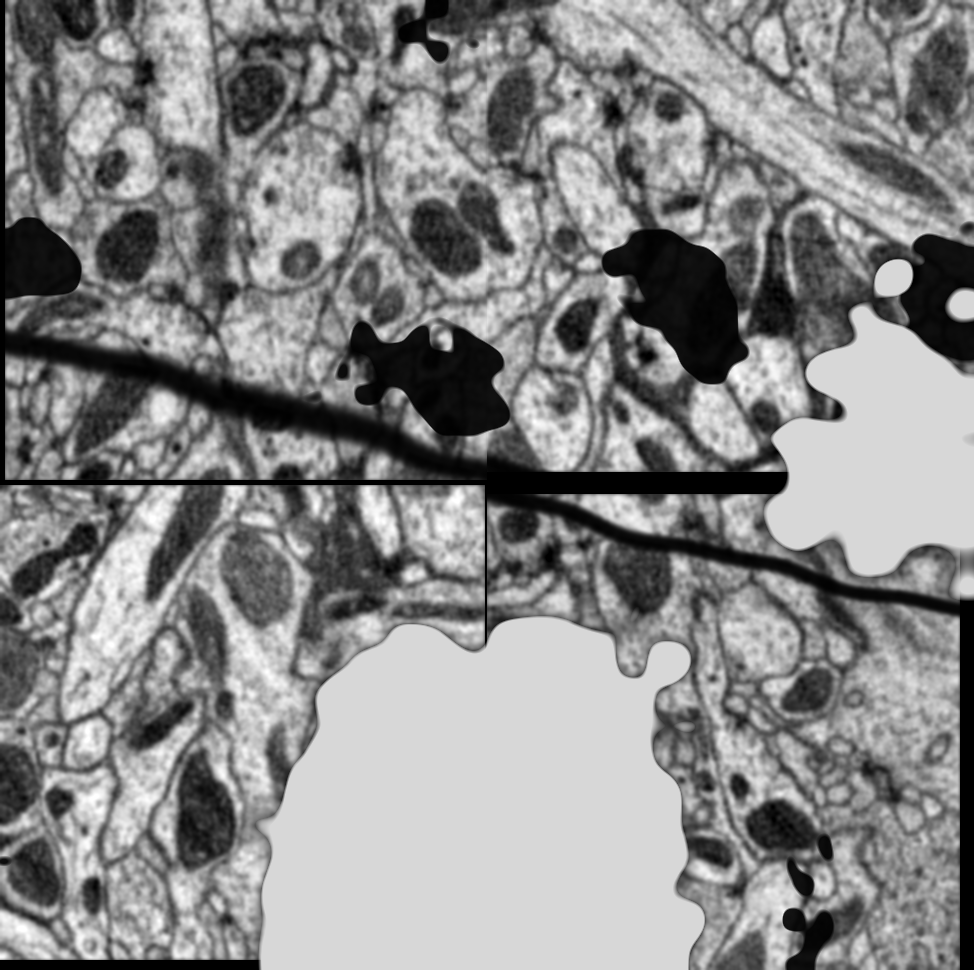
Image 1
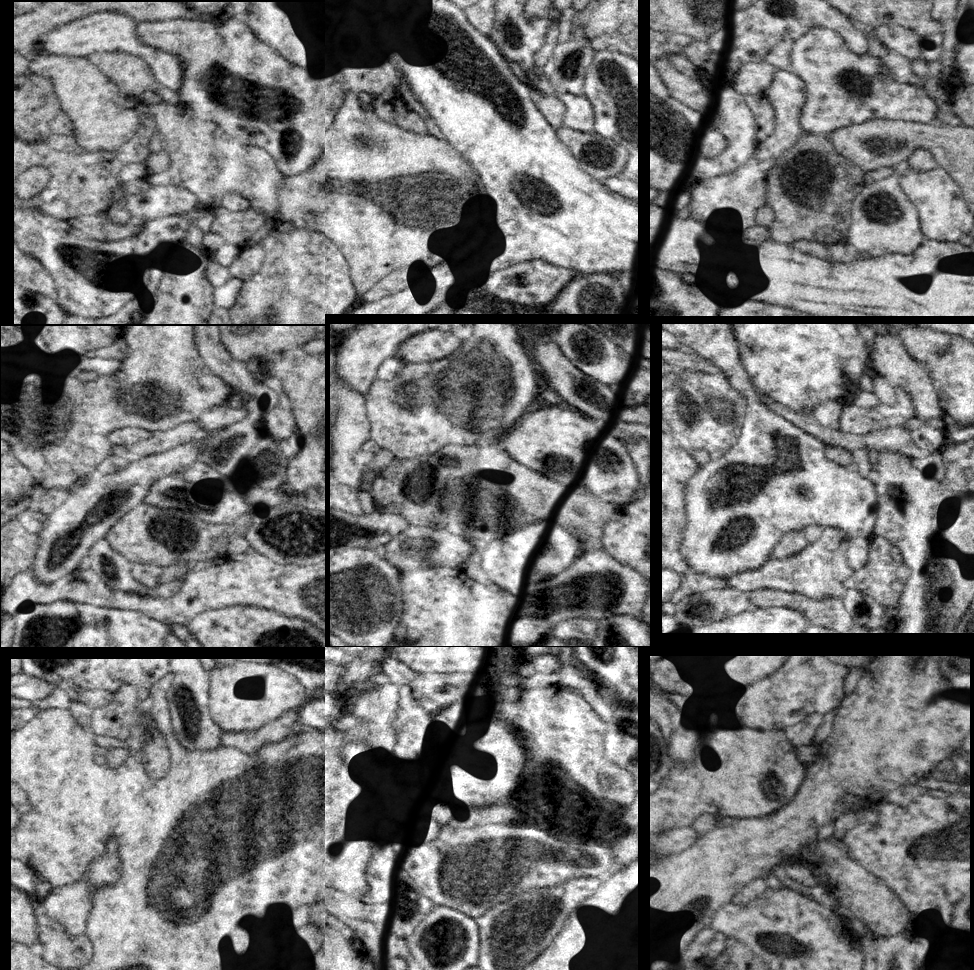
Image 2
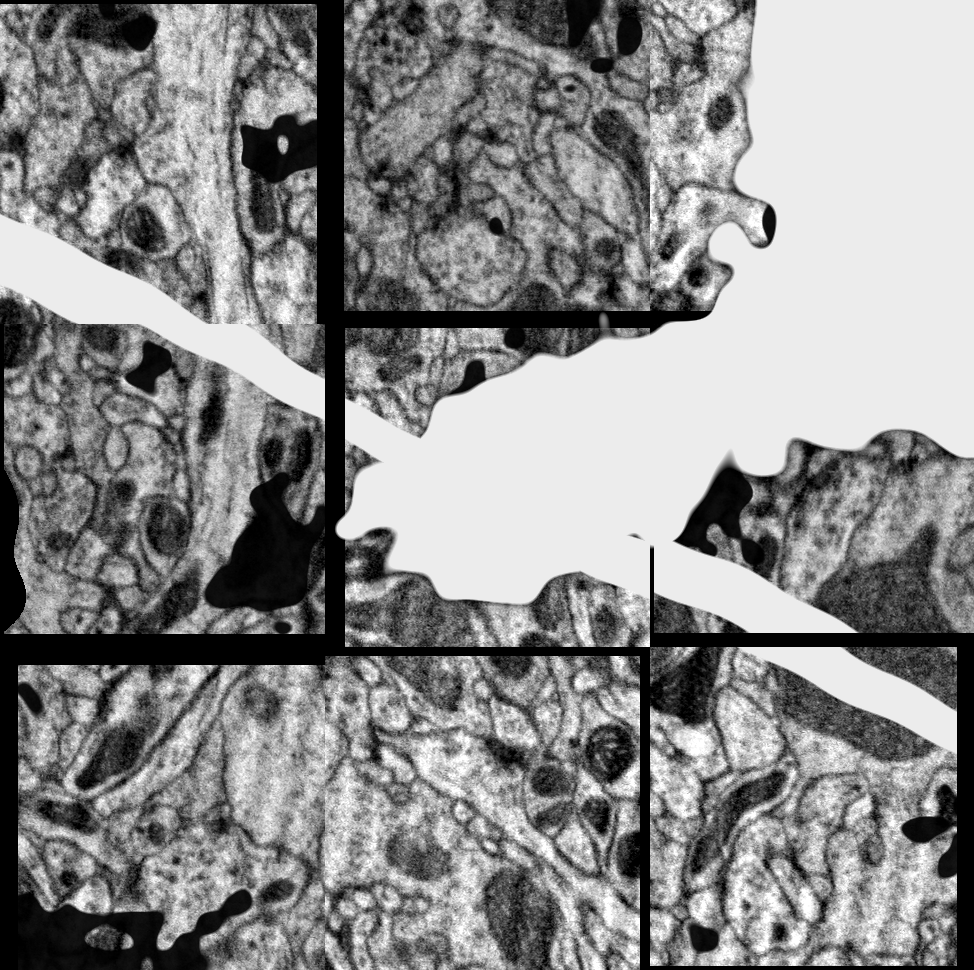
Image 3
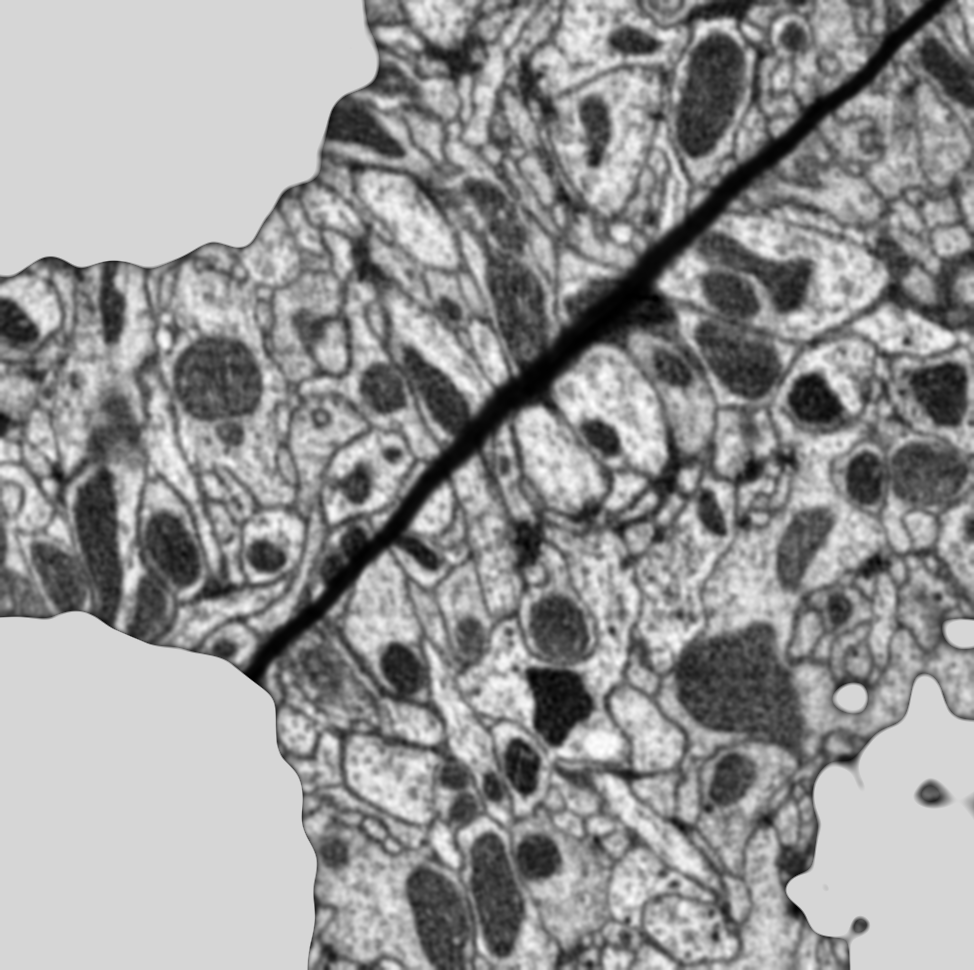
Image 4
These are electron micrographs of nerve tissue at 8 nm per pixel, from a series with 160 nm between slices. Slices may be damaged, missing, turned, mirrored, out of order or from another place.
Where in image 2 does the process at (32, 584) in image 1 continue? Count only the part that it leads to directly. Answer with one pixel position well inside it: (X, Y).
(517, 38)

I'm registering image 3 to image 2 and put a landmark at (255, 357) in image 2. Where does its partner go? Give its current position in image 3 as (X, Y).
(449, 842)

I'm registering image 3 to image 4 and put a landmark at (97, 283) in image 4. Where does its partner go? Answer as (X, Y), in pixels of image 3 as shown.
(230, 208)

